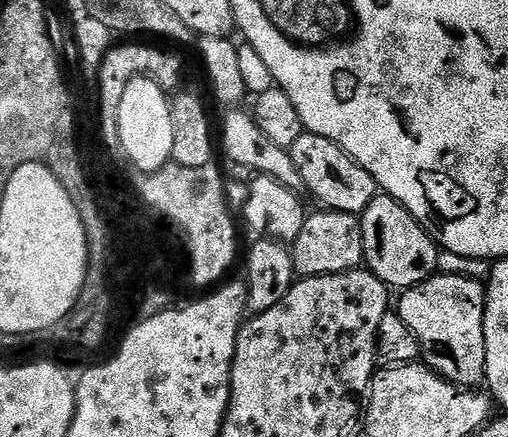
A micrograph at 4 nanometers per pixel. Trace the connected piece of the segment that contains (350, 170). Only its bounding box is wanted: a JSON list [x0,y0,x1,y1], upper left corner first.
[290,131,378,215]

